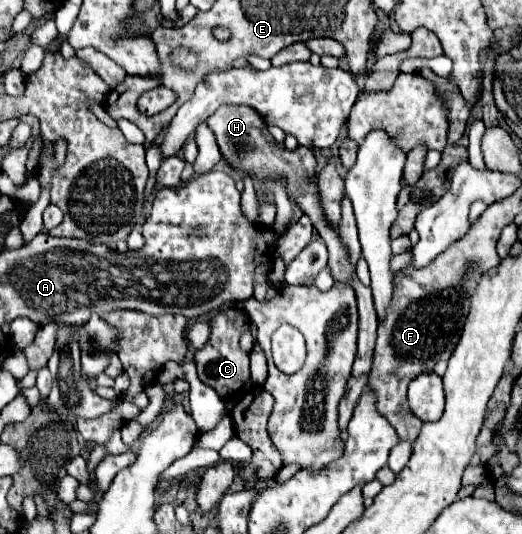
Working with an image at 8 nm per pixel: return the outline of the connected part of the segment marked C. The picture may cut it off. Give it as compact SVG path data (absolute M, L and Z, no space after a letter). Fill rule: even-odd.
M236 306L228 308L228 310L220 310L212 320L210 320L210 338L204 344L202 350L198 350L194 354L194 362L198 368L198 378L212 386L220 398L228 400L234 394L238 394L244 384L250 380L250 360L248 354L244 354L238 346L238 340L242 336L244 330L248 330L248 316L244 310L238 310Z

